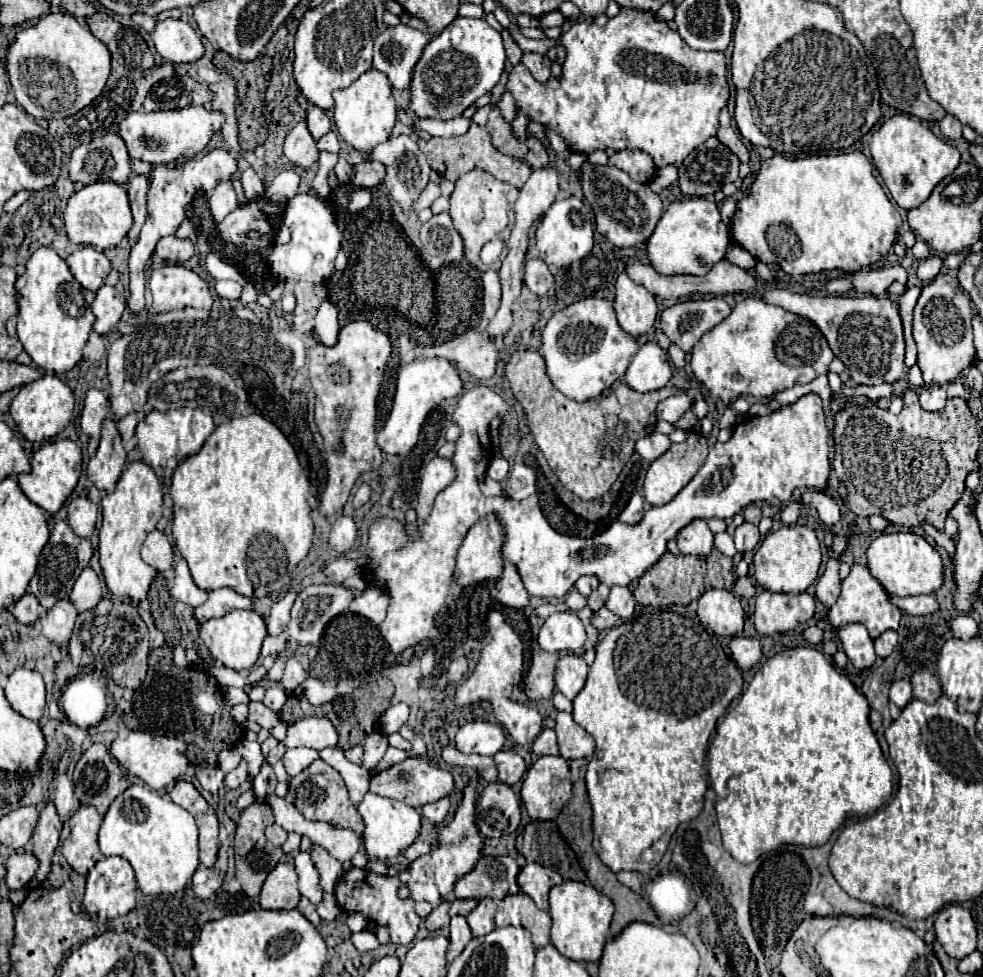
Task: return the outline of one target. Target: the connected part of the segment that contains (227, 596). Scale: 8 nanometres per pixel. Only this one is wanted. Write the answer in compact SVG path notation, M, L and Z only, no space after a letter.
M220 588L210 592L210 598L196 608L194 616L198 622L204 622L210 618L220 618L238 608L252 608L254 604L256 604L256 598L246 598L230 588Z

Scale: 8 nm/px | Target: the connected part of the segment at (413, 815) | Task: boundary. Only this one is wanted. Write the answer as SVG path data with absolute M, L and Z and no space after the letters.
M366 792L364 800L358 804L358 812L366 824L366 830L362 834L366 854L376 860L396 858L402 850L406 850L414 842L414 838L420 832L420 814L416 812L416 808L406 806L404 802L398 802L392 798L384 798L384 796Z

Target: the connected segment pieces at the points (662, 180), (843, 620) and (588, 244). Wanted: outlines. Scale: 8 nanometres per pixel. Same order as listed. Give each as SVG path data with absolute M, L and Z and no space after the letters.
M666 166L656 172L656 176L650 182L650 188L658 194L660 190L664 190L666 186L670 186L676 180L678 180L678 166Z
M854 564L848 578L842 580L842 592L838 596L838 602L828 612L828 622L832 626L840 628L852 622L860 622L868 628L870 638L878 638L886 630L898 630L900 618L902 618L902 610L898 610L898 606L890 602L890 596L884 590L884 586L870 574L868 566L862 564Z
M570 196L564 200L556 200L538 220L536 226L536 248L540 258L554 268L570 266L574 260L584 258L594 244L594 228L592 228L592 210L578 198Z

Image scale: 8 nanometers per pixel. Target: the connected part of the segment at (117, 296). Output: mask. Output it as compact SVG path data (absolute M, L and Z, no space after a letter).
M104 284L96 292L96 298L90 308L96 316L94 330L98 334L110 334L122 318L122 312L126 308L126 298L114 286Z

